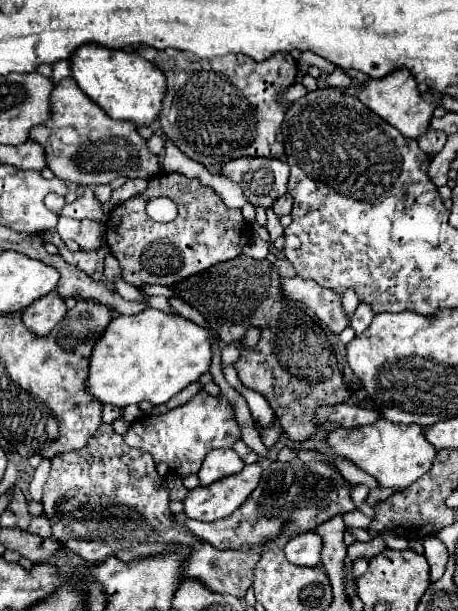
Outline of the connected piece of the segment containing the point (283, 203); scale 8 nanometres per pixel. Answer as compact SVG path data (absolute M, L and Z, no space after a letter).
M286 192L284 196L276 198L276 202L274 202L272 210L274 210L274 214L276 214L276 216L282 216L282 214L290 214L290 210L292 210L292 196Z

